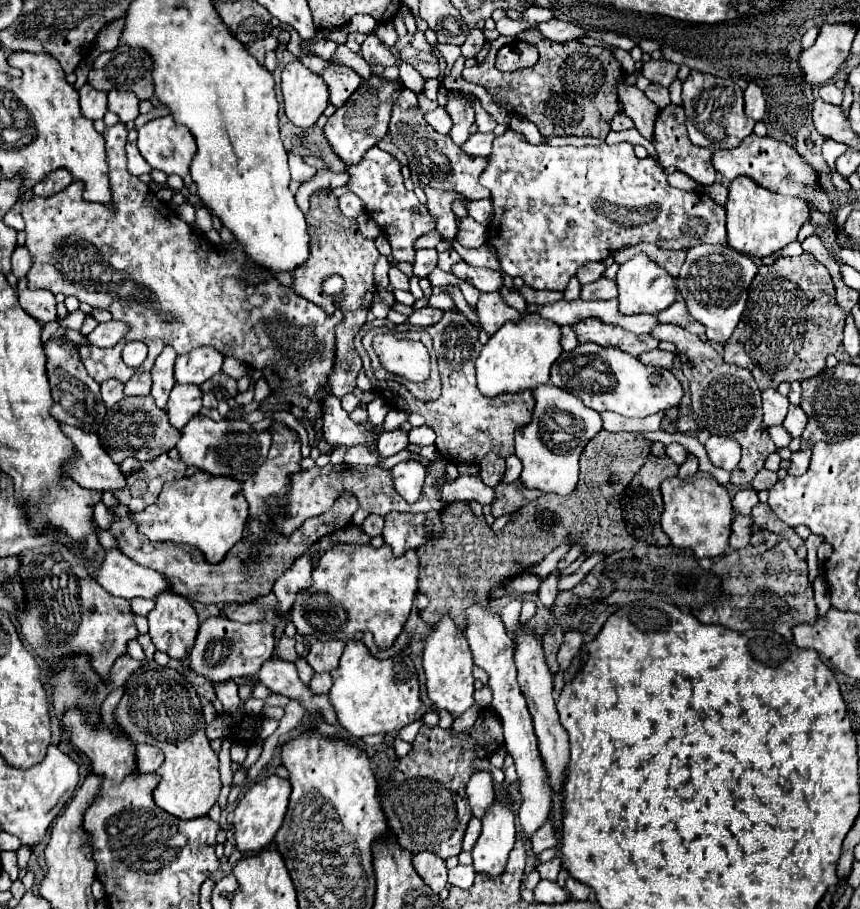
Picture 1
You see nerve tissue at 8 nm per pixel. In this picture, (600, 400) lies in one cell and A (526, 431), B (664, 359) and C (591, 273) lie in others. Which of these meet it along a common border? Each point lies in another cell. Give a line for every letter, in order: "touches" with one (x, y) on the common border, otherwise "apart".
A: touches (576, 395)
B: touches (652, 365)
C: apart

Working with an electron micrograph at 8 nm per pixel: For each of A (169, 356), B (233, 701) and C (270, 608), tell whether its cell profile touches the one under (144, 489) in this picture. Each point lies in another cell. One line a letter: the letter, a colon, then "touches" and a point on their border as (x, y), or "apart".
A: apart
B: apart
C: apart

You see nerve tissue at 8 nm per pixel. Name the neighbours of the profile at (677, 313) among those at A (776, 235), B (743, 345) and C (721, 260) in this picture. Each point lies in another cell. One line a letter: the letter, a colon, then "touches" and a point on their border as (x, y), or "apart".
A: apart
B: apart
C: touches (692, 315)

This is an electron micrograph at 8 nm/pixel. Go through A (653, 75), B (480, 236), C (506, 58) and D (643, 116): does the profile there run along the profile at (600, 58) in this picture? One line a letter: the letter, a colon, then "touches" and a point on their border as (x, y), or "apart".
A: apart
B: apart
C: touches (517, 68)
D: touches (615, 90)

